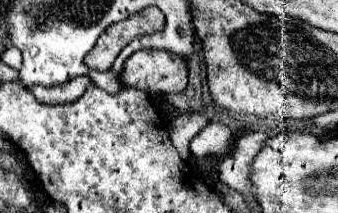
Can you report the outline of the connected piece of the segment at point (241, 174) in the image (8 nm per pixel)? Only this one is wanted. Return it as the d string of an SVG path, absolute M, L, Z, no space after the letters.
M246 133L242 135L230 153L226 153L220 161L220 169L218 169L218 177L222 183L226 183L228 187L236 189L236 191L244 191L248 195L252 195L252 187L250 187L250 163L256 157L256 153L262 149L264 141L268 139L266 133Z

